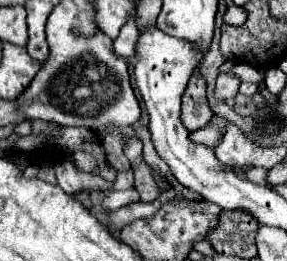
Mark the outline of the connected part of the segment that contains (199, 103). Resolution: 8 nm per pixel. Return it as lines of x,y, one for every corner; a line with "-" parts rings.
194,70
186,92
182,94
182,122
188,132
198,130
200,126
212,120
212,110
206,100
206,82
198,70

